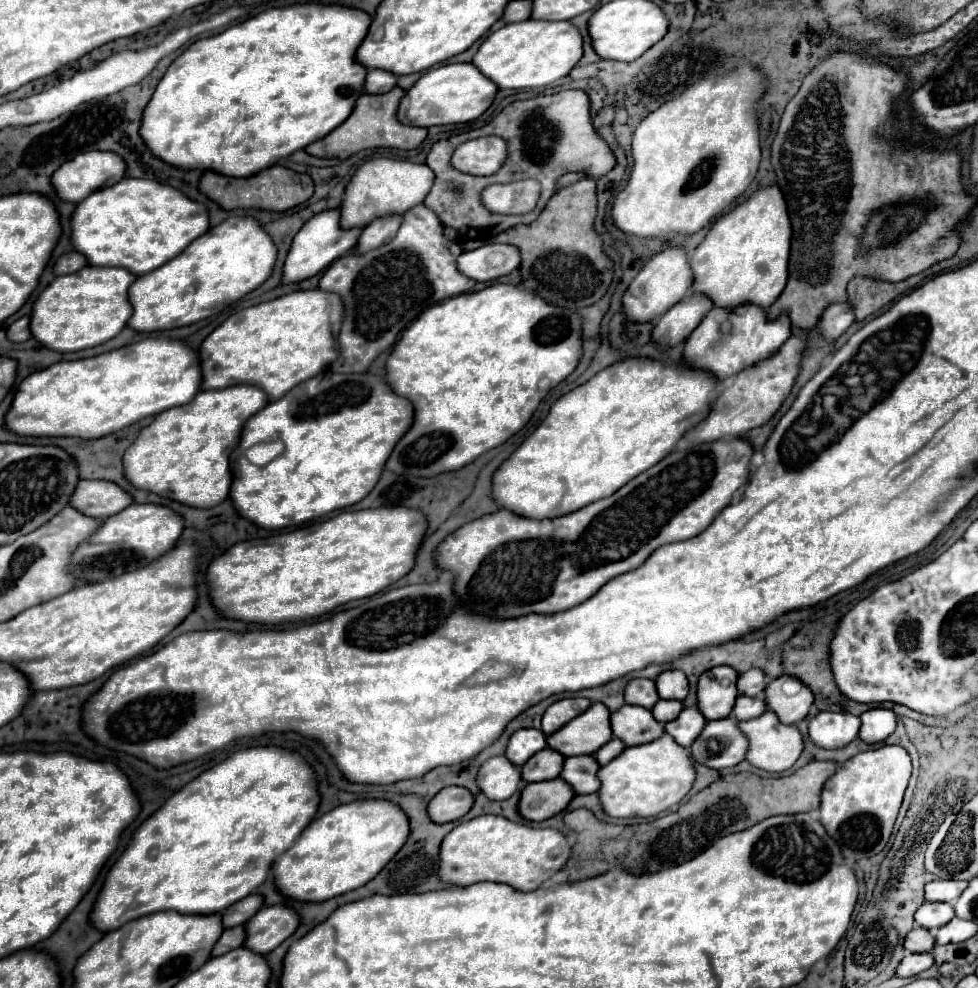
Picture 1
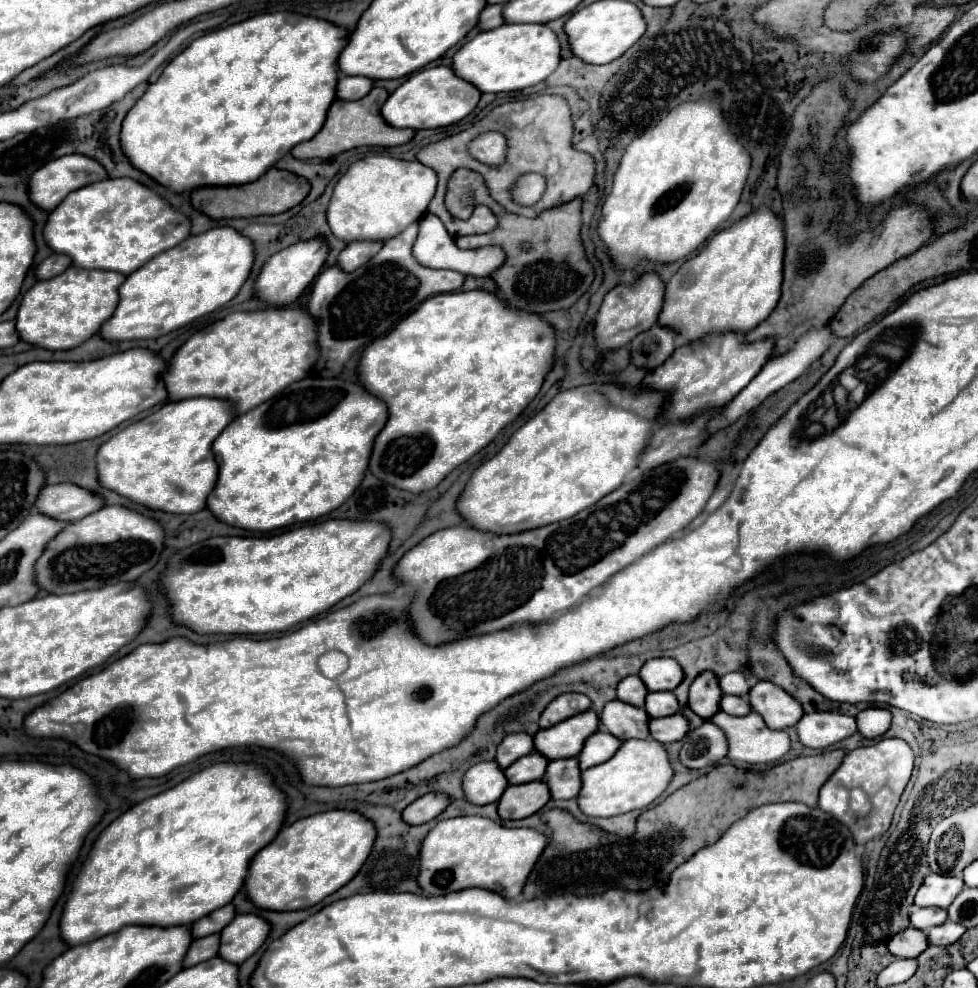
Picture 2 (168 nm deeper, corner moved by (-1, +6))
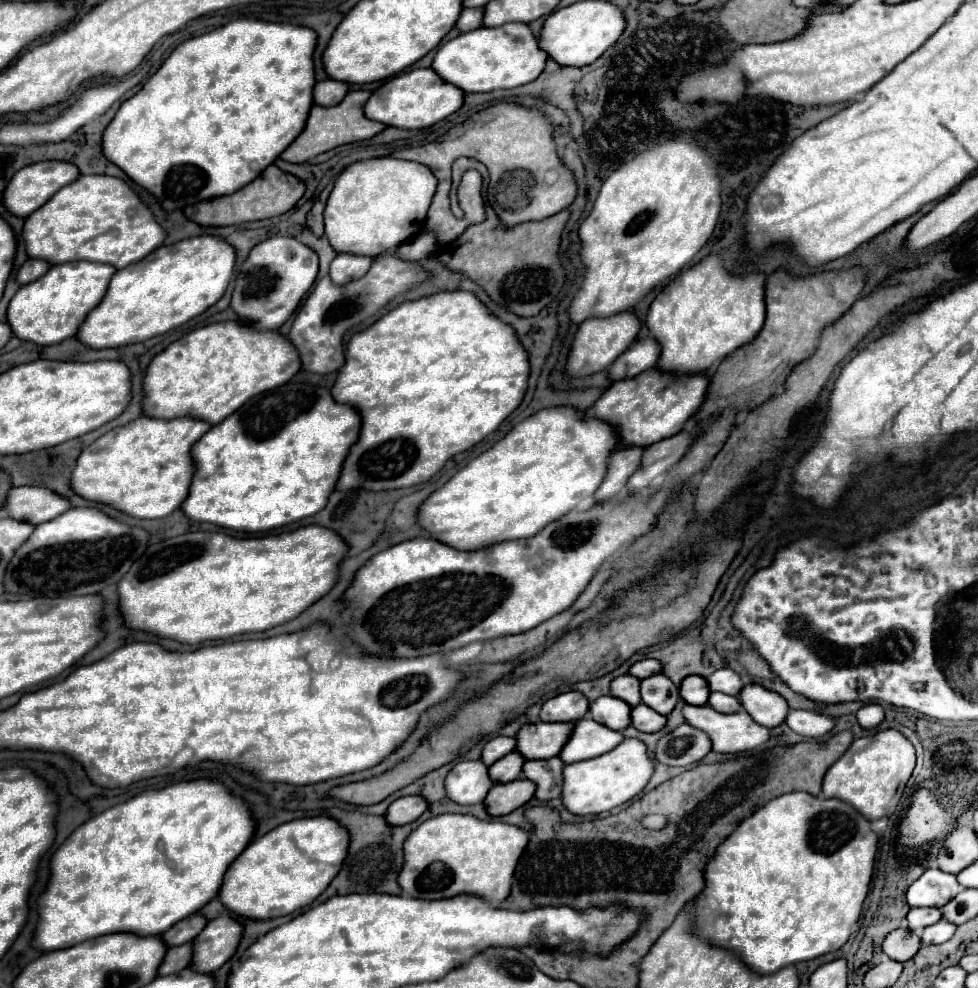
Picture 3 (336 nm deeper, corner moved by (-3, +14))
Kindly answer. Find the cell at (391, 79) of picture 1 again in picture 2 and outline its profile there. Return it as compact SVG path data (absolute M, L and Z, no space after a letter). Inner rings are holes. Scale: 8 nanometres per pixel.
M340 76L336 84L336 98L338 100L358 100L366 96L372 88L372 80L362 76Z

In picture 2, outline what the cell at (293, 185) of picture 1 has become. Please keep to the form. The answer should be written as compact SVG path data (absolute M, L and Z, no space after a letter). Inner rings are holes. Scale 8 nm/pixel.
M270 168L262 178L242 186L222 186L222 188L200 188L192 194L194 210L206 214L212 220L220 218L250 218L250 216L274 216L298 206L310 192L308 180L286 170Z

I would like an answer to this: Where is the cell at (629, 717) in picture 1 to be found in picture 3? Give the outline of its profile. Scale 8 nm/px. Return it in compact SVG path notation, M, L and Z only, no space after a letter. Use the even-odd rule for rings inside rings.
M600 696L590 704L590 718L622 732L632 724L632 706L616 696Z

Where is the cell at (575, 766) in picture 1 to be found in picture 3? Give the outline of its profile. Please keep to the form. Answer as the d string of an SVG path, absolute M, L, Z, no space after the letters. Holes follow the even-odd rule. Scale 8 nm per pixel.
M554 756L548 760L528 760L524 762L524 778L536 782L536 798L538 800L552 800L562 796L562 772L564 762Z

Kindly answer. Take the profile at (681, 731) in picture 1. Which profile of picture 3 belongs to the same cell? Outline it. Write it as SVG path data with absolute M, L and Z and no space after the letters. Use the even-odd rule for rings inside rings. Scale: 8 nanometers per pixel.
M638 704L632 708L632 726L640 732L658 732L666 726L666 718L656 710L650 710L646 704Z

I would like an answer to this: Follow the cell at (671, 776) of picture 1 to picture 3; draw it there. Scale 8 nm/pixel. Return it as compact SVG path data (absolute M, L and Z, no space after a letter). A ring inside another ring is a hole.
M624 738L622 744L618 744L614 750L598 758L568 764L564 766L564 790L562 790L564 806L572 814L580 816L608 812L636 798L646 788L654 774L654 764L656 762L648 754L648 746L638 738Z

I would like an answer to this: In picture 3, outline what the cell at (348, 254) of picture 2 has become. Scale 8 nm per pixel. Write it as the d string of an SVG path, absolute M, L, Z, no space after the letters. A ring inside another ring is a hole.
M338 254L330 264L330 278L334 284L346 284L350 280L356 280L364 276L372 264L372 256L348 256Z

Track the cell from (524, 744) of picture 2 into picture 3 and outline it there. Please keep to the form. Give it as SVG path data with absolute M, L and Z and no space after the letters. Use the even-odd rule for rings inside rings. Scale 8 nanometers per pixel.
M496 736L496 738L492 738L492 740L484 746L480 760L482 760L484 764L492 766L496 760L504 758L506 754L510 754L510 752L514 752L514 750L516 750L516 738Z

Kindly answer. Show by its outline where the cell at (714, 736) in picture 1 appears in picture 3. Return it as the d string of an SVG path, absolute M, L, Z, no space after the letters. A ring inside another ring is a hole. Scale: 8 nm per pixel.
M682 724L660 738L654 750L654 758L668 766L690 766L700 762L710 750L712 740L708 740L704 732L692 728L690 724Z

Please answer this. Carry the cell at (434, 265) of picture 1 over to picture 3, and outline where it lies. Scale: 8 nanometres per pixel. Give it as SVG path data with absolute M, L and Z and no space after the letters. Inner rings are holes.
M398 246L376 256L370 270L360 280L352 280L348 284L338 286L330 282L330 276L324 276L322 280L316 282L314 290L310 292L300 312L296 314L292 330L288 334L288 338L300 352L304 370L316 372L316 374L330 374L340 370L344 364L344 354L340 344L342 336L350 328L362 324L366 318L378 316L380 310L384 310L384 306L392 302L396 296L406 294L432 278L432 272L424 270L418 262L402 260L396 250Z

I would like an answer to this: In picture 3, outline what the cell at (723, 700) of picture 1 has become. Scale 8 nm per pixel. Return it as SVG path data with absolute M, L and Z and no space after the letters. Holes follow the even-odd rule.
M688 676L688 678L684 678L682 688L680 688L680 696L682 696L688 704L694 704L694 706L708 704L710 688L708 688L706 678L700 678L700 676Z

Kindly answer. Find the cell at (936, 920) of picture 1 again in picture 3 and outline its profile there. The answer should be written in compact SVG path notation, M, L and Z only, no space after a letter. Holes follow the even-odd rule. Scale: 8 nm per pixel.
M910 908L906 916L906 926L912 932L920 932L930 924L936 924L942 918L942 912L938 908Z

